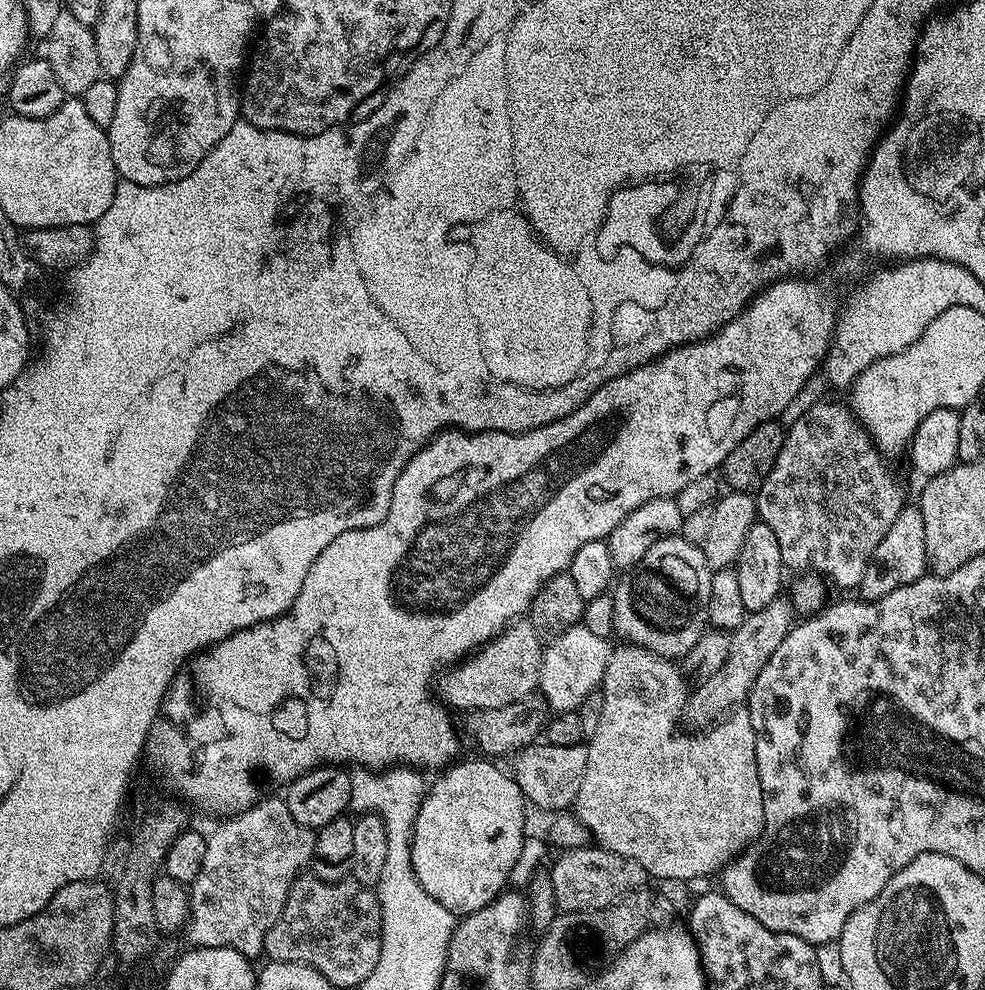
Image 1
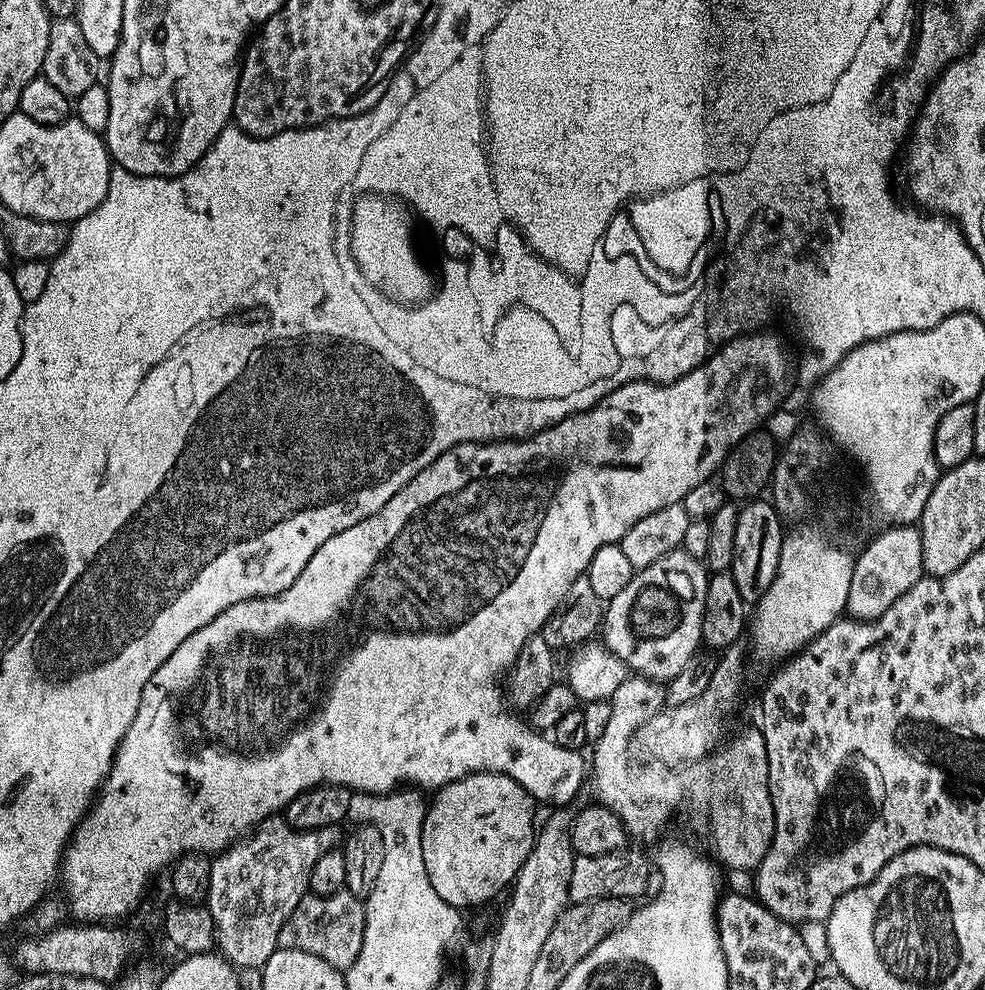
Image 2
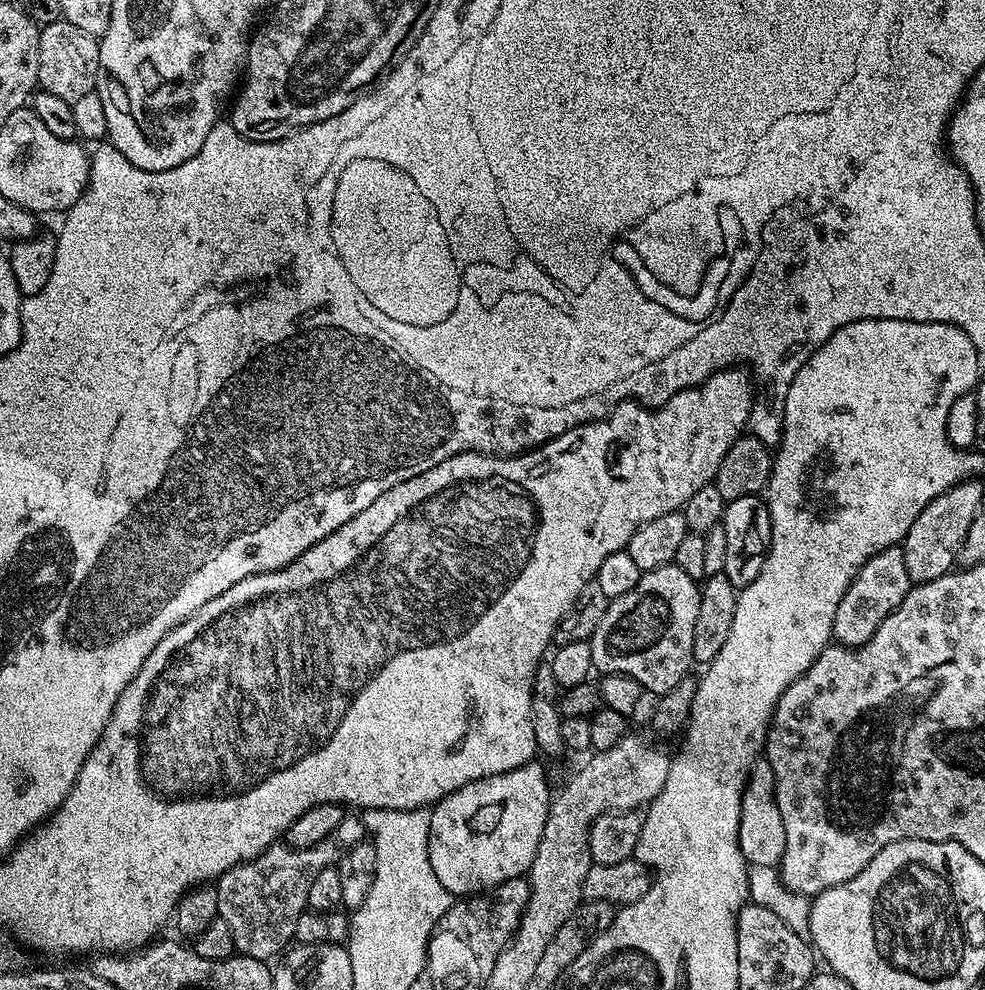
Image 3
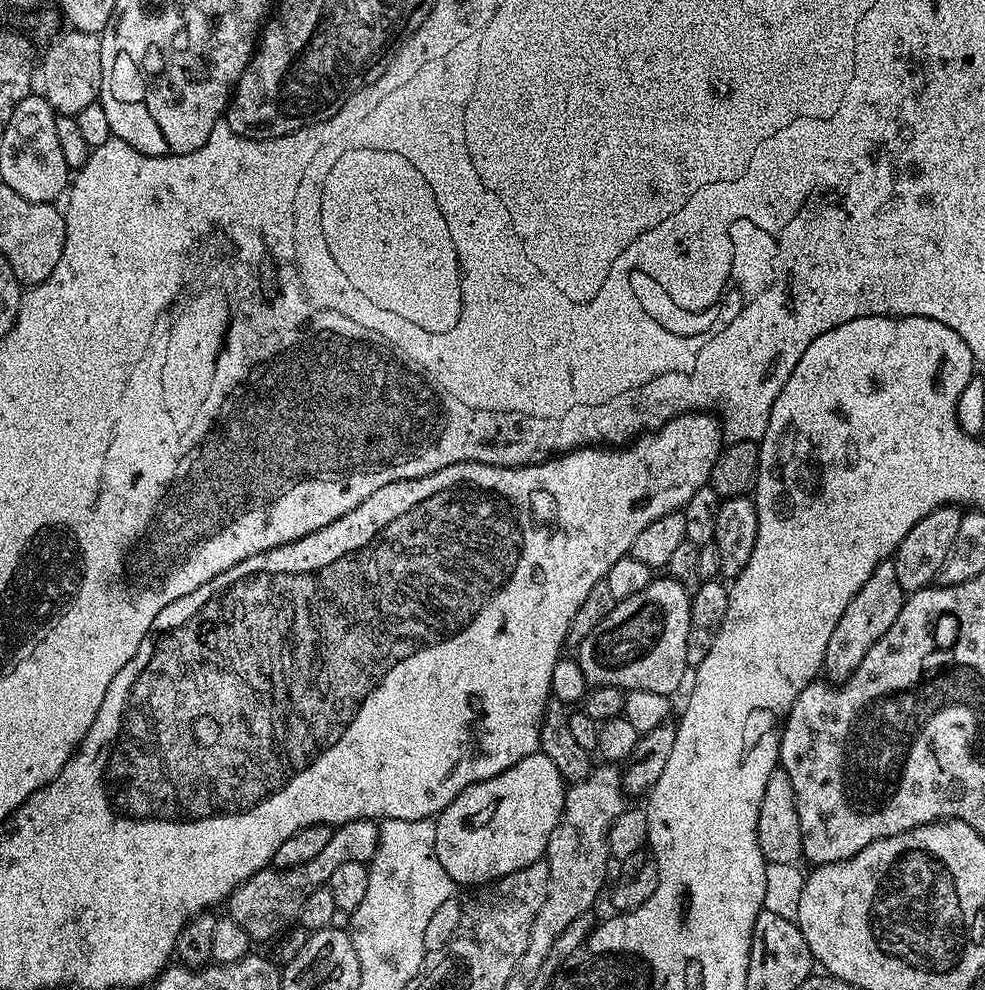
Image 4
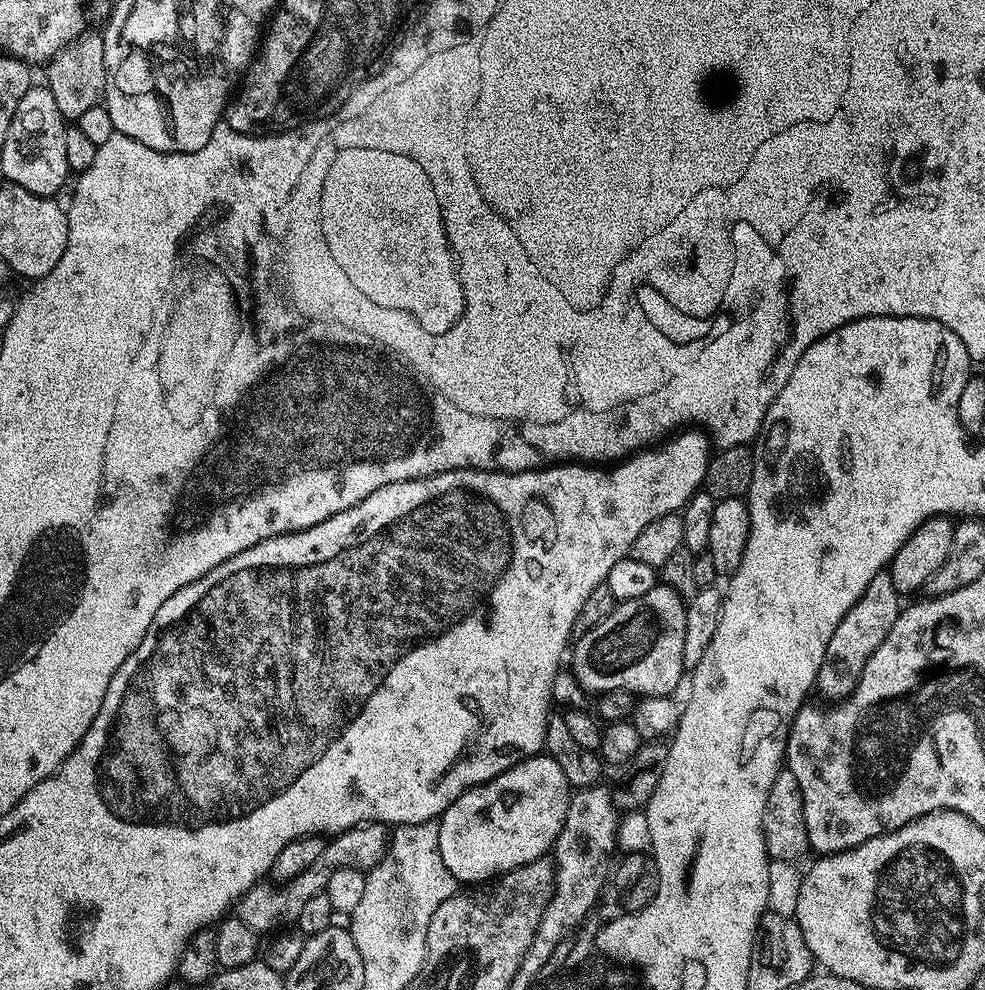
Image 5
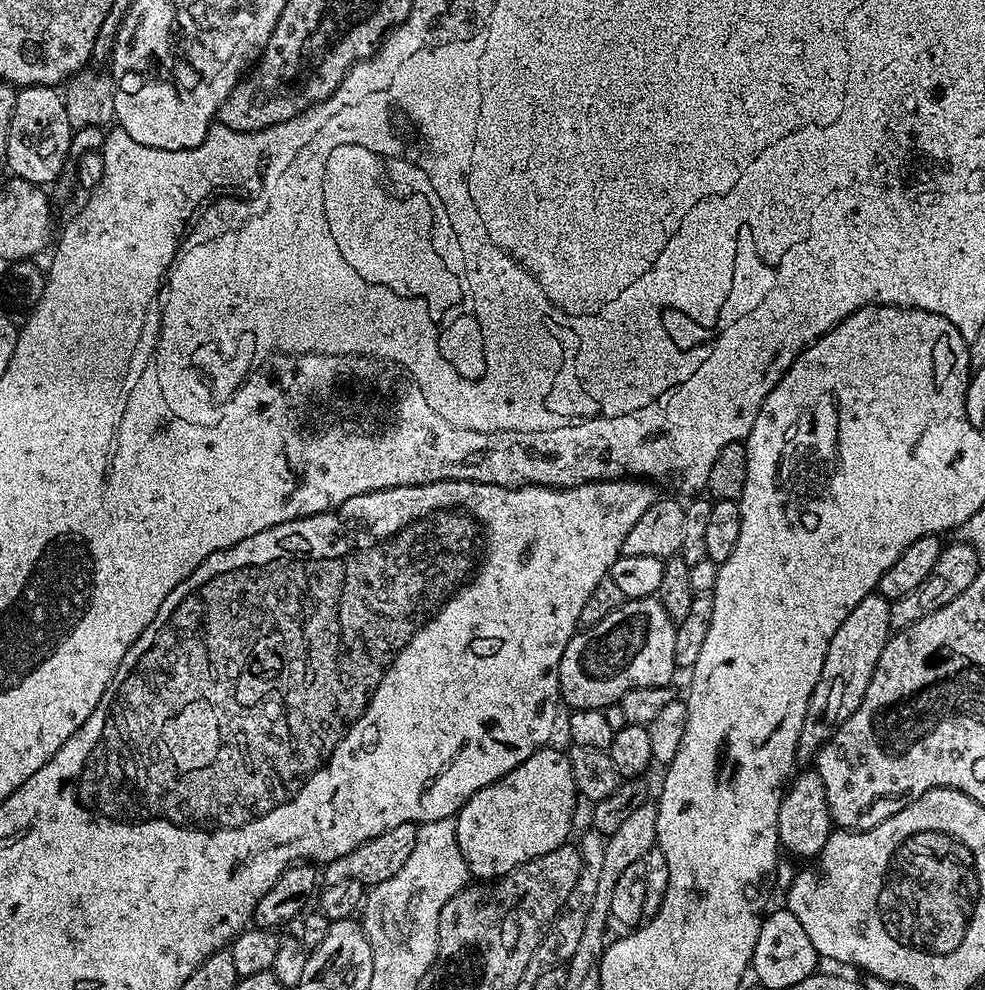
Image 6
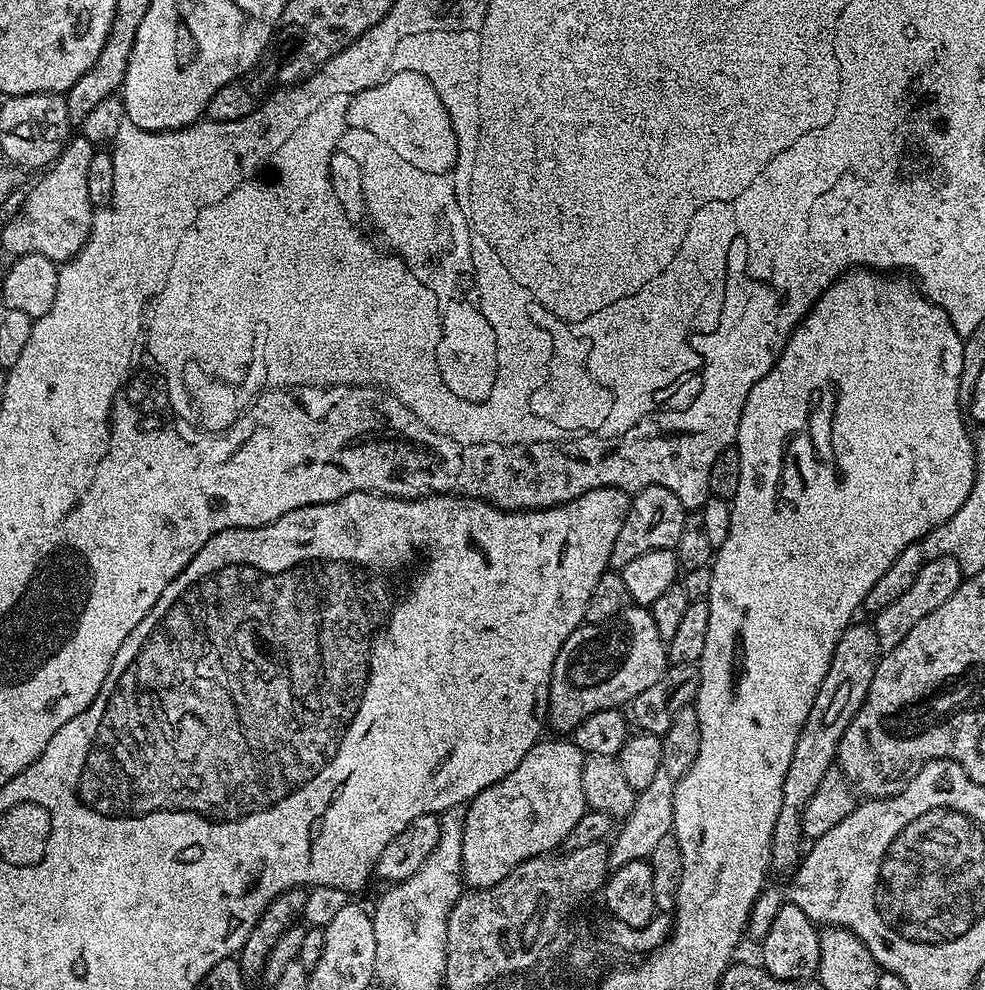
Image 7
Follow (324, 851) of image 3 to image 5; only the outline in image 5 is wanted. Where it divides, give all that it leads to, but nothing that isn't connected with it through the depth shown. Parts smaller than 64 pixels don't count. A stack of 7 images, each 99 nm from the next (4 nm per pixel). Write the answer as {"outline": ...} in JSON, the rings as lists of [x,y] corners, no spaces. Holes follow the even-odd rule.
{"outline":[[[360,824],[356,828],[348,829],[347,832],[333,835],[325,843],[322,854],[314,858],[314,862],[306,866],[306,870],[302,870],[298,878],[287,881],[283,887],[284,890],[276,886],[272,892],[271,883],[261,882],[255,884],[245,896],[240,897],[238,901],[240,920],[246,922],[246,926],[250,926],[257,934],[265,934],[264,932],[272,934],[291,925],[298,918],[298,913],[302,911],[302,905],[310,898],[314,898],[314,894],[324,892],[326,882],[334,870],[357,868],[359,872],[366,874],[371,868],[378,866],[378,862],[382,862],[384,855],[388,853],[389,843],[390,832],[383,824]]]}

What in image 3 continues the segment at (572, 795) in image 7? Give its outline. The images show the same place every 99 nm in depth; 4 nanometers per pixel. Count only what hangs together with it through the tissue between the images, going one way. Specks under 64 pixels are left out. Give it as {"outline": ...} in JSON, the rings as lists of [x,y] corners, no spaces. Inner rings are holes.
{"outline":[[[533,762],[497,776],[484,776],[437,800],[428,814],[428,857],[438,882],[453,897],[463,898],[531,873],[553,795],[543,766]]]}

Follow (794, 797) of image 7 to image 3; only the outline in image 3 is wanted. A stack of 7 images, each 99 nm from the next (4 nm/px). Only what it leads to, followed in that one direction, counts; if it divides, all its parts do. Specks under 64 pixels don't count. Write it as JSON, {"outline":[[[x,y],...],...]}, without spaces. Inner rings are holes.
{"outline":[[[903,547],[887,548],[870,558],[858,570],[850,582],[842,602],[838,602],[838,614],[834,614],[832,640],[845,648],[860,648],[882,626],[882,622],[899,606],[902,598],[914,587],[910,574],[906,574],[906,558]]]}

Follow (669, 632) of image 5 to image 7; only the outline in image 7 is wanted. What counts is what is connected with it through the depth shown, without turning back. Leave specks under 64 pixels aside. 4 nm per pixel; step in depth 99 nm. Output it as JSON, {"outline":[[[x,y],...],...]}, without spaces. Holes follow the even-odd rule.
{"outline":[[[629,606],[625,612],[607,620],[605,624],[583,623],[566,638],[562,650],[558,650],[558,658],[554,658],[552,677],[550,678],[550,694],[548,695],[547,723],[557,728],[557,733],[575,733],[577,726],[590,714],[598,714],[598,710],[610,710],[627,705],[646,686],[658,682],[664,669],[669,667],[666,641],[658,634],[658,626],[654,626],[651,611],[644,606]]]}

